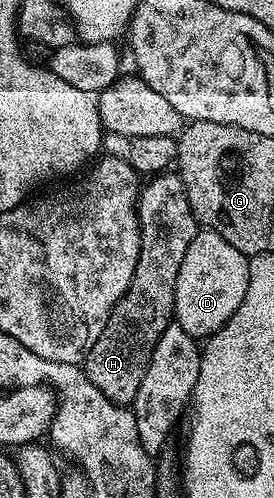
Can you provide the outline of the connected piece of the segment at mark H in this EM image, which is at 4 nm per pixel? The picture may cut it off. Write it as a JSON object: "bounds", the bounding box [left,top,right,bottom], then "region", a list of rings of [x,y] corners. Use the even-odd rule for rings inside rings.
{"bounds":[85,174,197,406],"region":[[[160,174],[148,179],[142,185],[137,211],[141,234],[137,270],[133,270],[129,290],[113,306],[101,338],[93,342],[85,355],[85,371],[93,386],[100,388],[114,404],[124,406],[134,405],[137,390],[141,390],[141,378],[145,378],[147,357],[153,354],[161,334],[173,322],[181,258],[185,258],[185,250],[197,231],[197,221],[178,174]]]}

